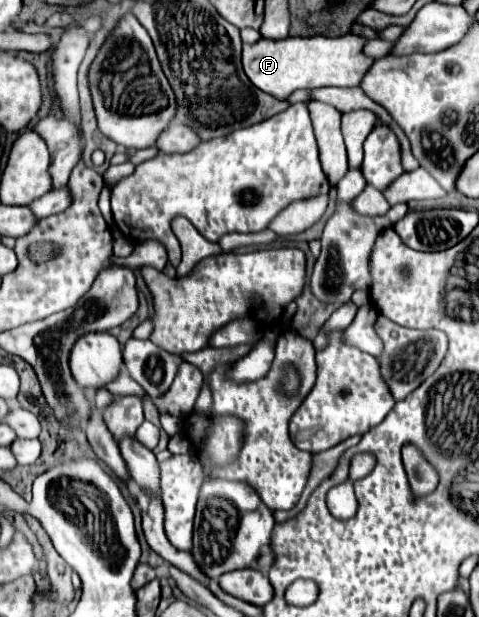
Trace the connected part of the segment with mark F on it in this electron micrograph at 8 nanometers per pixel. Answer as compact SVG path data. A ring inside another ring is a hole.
M355 33L343 37L285 37L279 41L259 39L255 45L243 45L243 69L255 87L287 99L295 89L317 87L359 87L361 79L373 65L373 57L363 53L365 39Z

